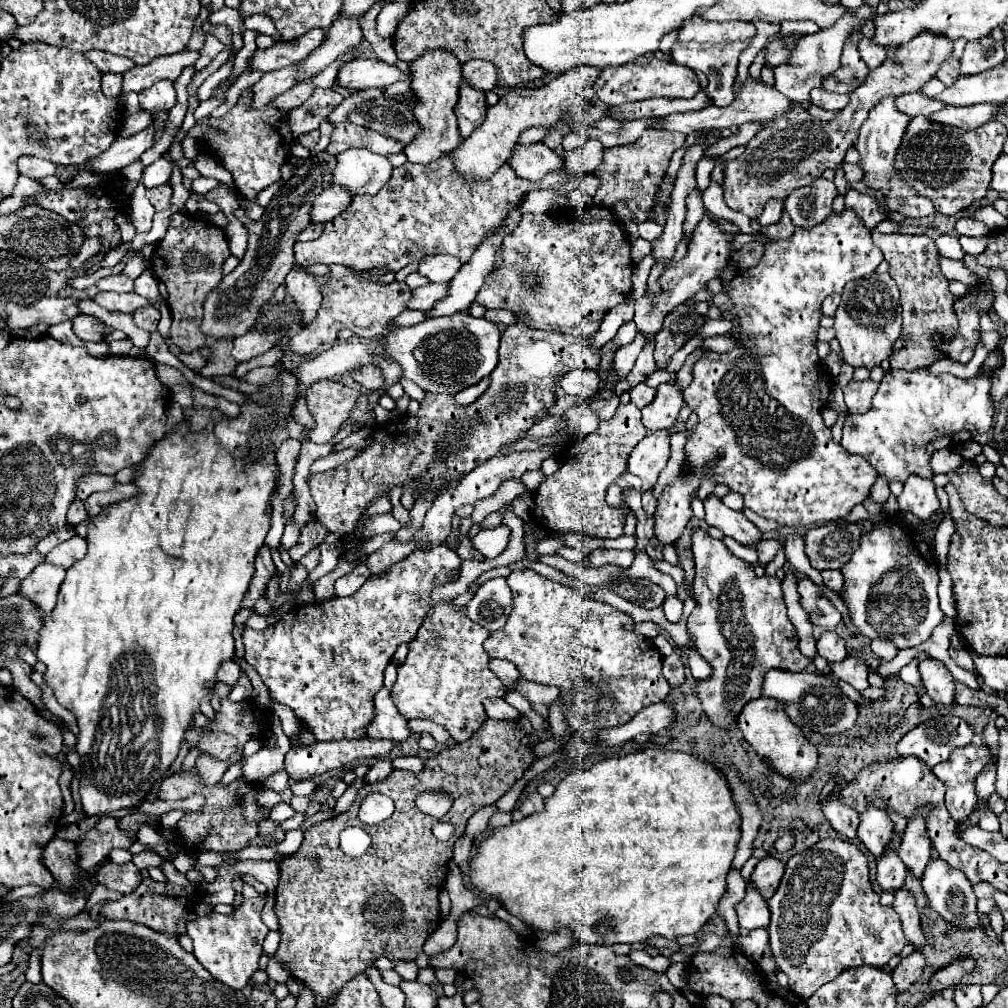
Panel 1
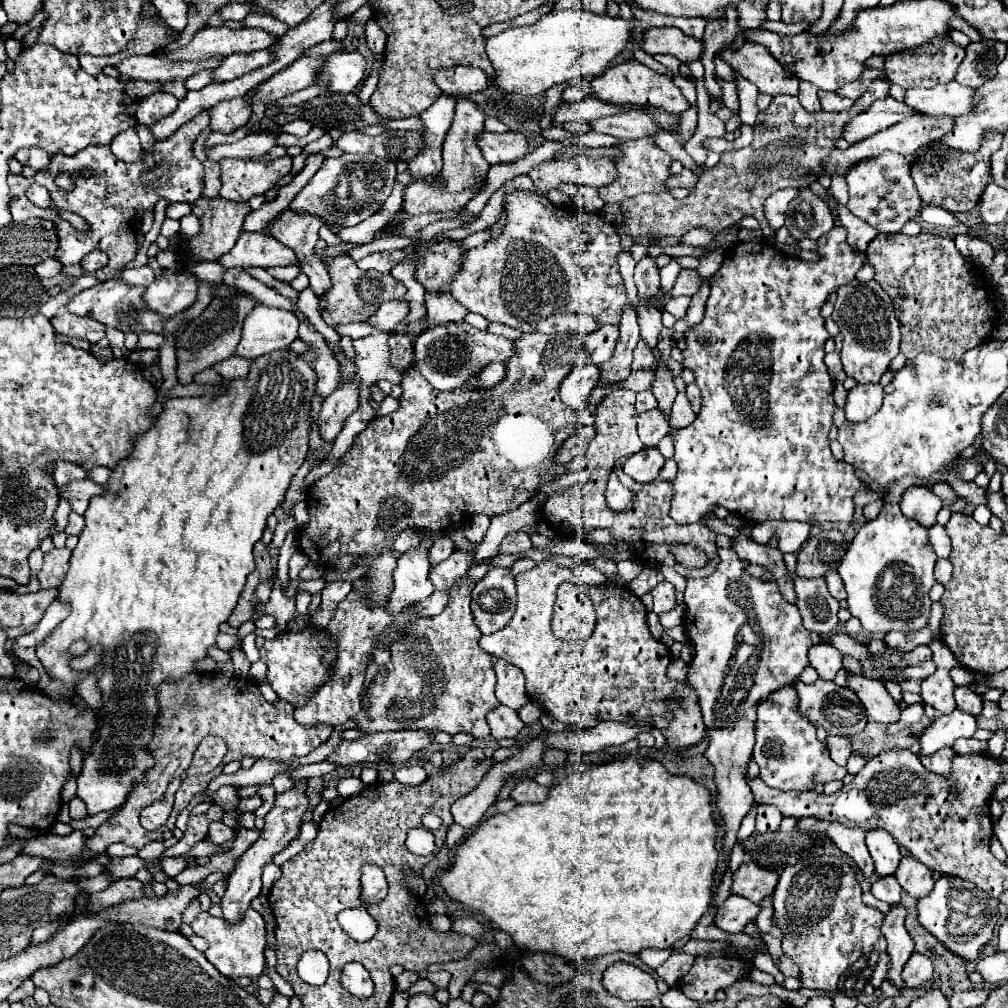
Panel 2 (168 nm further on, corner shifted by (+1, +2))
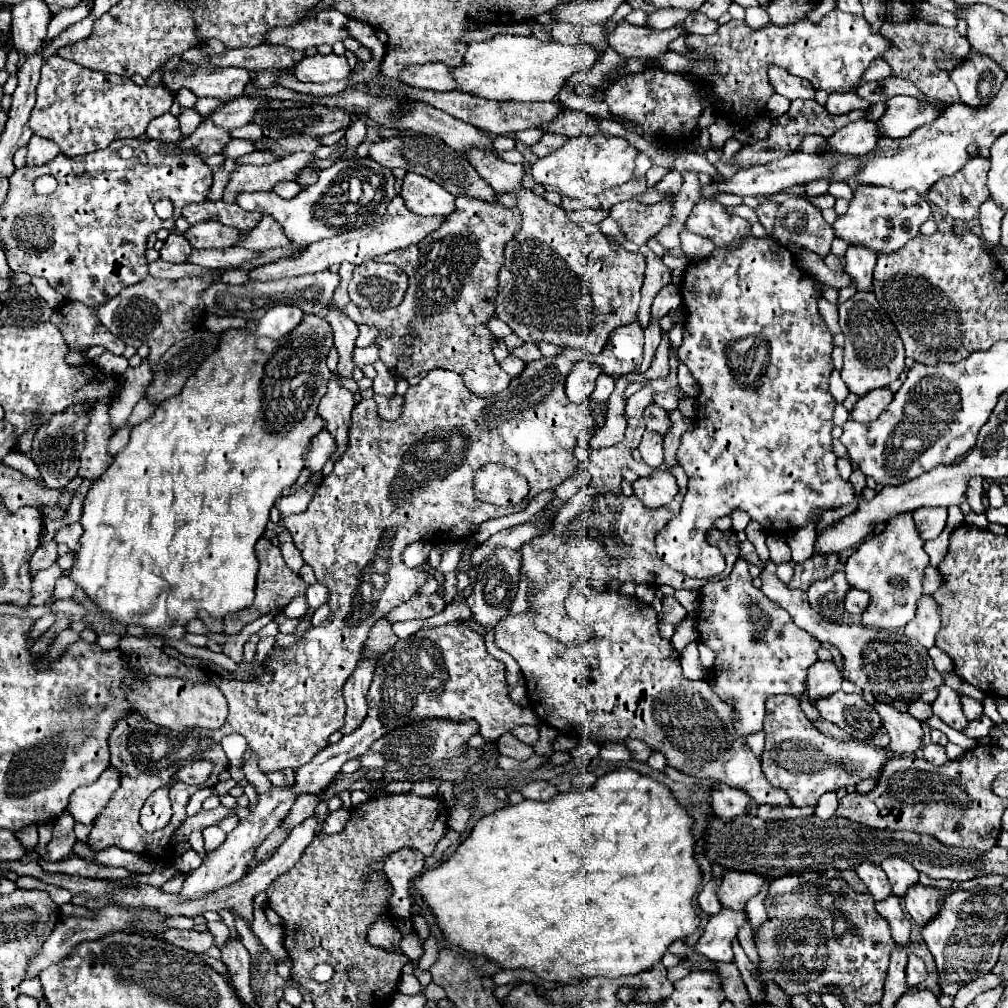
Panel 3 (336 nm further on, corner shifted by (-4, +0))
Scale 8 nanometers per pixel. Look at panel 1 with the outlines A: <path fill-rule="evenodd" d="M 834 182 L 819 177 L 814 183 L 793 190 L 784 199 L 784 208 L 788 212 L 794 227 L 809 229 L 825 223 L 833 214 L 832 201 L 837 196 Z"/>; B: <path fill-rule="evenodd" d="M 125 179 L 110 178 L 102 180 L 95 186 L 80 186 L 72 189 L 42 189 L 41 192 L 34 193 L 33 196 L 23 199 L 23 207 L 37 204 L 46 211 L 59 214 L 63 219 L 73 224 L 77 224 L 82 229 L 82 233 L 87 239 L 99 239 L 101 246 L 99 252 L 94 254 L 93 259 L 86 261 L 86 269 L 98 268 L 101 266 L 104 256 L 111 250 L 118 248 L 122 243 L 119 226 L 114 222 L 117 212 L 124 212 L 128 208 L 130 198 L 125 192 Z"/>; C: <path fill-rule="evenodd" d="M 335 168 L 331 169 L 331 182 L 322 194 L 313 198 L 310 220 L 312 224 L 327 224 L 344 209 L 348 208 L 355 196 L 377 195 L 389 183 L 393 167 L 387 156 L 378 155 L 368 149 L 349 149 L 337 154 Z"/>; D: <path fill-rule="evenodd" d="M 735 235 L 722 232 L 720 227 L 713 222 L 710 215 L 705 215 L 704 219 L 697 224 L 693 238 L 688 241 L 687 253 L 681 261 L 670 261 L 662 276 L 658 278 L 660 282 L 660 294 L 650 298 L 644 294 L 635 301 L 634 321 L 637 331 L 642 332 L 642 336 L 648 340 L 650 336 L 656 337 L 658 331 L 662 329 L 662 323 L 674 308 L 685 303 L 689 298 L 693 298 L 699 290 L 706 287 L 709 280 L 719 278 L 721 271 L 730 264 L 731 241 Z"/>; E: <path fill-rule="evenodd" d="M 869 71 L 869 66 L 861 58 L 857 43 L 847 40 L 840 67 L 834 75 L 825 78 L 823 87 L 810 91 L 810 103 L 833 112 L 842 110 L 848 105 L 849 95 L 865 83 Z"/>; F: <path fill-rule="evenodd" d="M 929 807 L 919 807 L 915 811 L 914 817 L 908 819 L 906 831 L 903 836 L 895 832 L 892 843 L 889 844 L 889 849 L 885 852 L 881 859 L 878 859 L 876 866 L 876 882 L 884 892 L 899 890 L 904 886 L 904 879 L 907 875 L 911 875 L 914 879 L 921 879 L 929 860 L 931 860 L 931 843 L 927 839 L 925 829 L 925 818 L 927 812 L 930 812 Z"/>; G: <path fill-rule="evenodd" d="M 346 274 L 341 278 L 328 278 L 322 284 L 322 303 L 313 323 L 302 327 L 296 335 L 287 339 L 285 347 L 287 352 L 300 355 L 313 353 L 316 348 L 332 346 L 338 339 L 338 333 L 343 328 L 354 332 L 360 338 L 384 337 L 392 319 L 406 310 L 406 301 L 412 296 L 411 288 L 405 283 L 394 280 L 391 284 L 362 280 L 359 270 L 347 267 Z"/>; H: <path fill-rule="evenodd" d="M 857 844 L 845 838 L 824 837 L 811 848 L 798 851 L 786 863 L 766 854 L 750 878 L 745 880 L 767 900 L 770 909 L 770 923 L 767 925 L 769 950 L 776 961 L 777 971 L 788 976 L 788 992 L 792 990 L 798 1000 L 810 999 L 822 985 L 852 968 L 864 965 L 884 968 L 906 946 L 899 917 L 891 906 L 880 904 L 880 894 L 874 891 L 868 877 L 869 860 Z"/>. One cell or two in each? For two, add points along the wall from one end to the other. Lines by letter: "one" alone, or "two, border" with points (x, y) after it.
A: one
B: one
C: two, border (330, 186), (343, 186), (353, 198)
D: one
E: two, border (822, 87), (829, 91), (848, 95)
F: two, border (902, 836), (897, 847), (897, 856), (908, 873)
G: one
H: two, border (785, 863), (779, 883), (767, 901)

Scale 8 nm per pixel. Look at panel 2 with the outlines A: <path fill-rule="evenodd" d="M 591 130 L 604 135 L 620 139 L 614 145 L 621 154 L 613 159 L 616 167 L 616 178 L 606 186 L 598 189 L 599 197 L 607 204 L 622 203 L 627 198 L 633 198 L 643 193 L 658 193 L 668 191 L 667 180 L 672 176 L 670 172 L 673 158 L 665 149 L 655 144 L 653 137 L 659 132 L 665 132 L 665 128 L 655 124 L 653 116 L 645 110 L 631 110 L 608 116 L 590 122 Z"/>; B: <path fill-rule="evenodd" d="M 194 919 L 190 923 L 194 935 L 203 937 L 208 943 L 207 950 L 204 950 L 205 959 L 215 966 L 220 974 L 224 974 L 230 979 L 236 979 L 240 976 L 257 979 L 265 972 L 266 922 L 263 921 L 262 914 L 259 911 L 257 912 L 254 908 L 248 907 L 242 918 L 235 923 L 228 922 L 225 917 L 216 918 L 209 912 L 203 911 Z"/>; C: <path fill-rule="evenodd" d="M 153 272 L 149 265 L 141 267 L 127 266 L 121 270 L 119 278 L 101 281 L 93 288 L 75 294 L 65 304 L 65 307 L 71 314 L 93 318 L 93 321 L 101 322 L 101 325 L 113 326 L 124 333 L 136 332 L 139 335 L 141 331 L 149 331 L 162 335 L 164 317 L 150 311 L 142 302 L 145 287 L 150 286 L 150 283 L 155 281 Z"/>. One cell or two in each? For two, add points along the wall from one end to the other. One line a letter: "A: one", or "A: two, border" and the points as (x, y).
A: two, border (651, 137), (635, 138), (620, 139)
B: one
C: two, border (119, 277), (129, 285), (142, 285), (144, 287)

